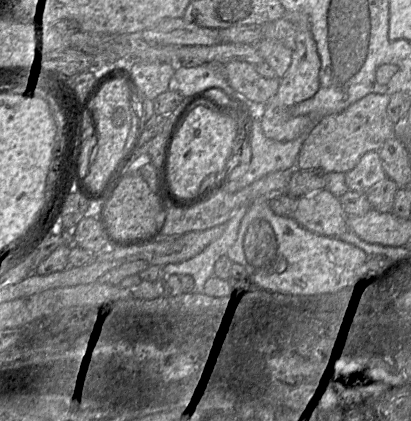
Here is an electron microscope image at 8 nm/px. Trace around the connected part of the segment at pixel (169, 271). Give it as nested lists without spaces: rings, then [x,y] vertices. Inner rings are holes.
[[[239,209],[230,220],[225,223],[225,231],[215,241],[210,243],[203,251],[189,260],[172,263],[162,267],[164,276],[190,275],[194,279],[193,293],[203,293],[206,281],[214,275],[216,261],[227,254],[234,245],[240,222],[246,209]]]

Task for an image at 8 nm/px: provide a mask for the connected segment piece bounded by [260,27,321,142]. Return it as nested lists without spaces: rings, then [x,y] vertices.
[[[297,27],[295,49],[292,52],[291,64],[280,79],[277,93],[270,98],[260,109],[260,122],[266,137],[286,142],[298,138],[305,131],[311,131],[317,123],[307,115],[292,116],[290,107],[313,97],[320,86],[319,72],[321,60],[317,51],[317,45],[309,27]]]

